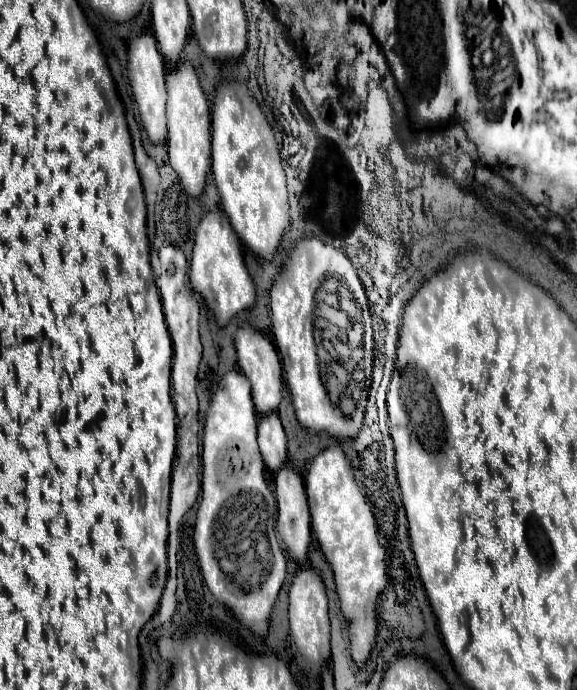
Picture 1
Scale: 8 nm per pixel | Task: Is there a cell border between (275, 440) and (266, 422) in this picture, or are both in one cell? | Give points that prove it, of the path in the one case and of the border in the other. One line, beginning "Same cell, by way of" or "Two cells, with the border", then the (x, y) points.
Same cell, by way of (275, 431)

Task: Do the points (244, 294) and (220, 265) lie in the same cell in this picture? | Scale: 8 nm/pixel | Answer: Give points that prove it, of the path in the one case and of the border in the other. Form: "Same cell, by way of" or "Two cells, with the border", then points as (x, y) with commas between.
Same cell, by way of (235, 278)

